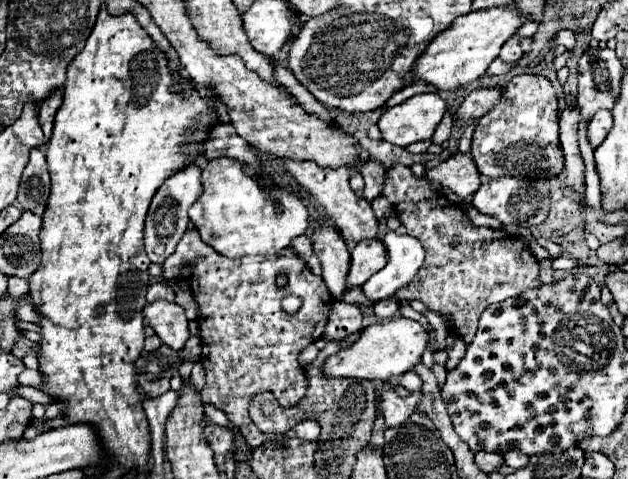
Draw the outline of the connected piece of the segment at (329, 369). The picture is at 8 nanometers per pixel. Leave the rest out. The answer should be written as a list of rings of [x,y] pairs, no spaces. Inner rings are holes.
[[[392,316],[364,328],[362,336],[350,348],[342,348],[338,354],[332,354],[324,362],[324,374],[332,378],[350,376],[366,380],[390,380],[412,370],[420,362],[426,348],[428,332],[418,322],[404,316]]]

